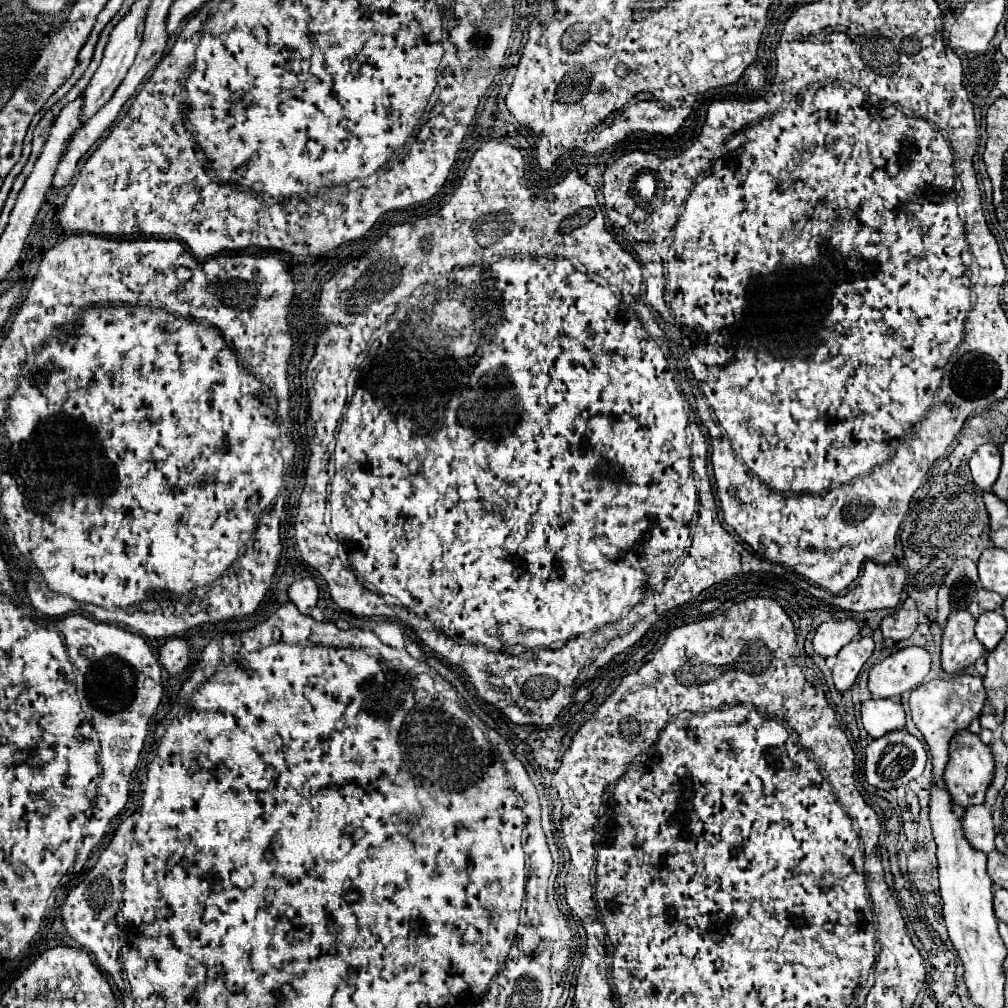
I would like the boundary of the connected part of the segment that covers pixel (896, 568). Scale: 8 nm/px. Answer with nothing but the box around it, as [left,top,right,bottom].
[835,561,905,611]

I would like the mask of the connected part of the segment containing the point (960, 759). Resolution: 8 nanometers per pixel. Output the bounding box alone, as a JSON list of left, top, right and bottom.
[945,731,995,809]

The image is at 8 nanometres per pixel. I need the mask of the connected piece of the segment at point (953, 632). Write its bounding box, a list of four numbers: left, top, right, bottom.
[941,609,985,673]

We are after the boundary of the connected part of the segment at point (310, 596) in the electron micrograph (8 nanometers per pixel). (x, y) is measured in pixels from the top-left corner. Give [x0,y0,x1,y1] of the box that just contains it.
[289,579,319,615]

